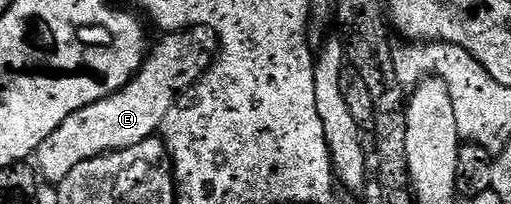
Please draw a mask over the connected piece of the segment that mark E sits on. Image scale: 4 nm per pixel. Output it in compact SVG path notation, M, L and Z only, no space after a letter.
M192 25L177 33L165 33L162 38L154 49L152 46L148 50L141 70L123 88L107 99L99 99L99 103L91 103L67 115L67 119L43 139L35 154L35 169L42 182L56 187L79 167L79 163L135 147L154 136L177 98L201 80L219 52L217 32L206 25Z

